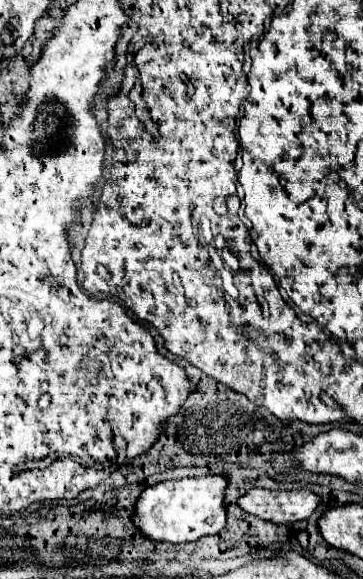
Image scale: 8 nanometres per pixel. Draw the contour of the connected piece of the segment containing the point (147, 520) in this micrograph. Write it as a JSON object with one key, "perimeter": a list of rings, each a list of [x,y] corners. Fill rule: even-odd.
{"perimeter":[[[220,475],[206,477],[186,477],[176,481],[162,481],[152,487],[146,487],[138,501],[134,503],[132,523],[134,527],[152,541],[168,541],[168,543],[184,543],[196,541],[204,535],[216,535],[226,523],[224,509],[224,493],[226,479]]]}

